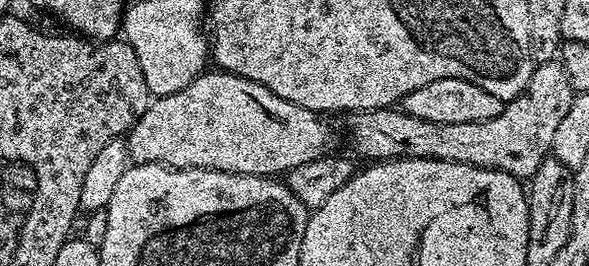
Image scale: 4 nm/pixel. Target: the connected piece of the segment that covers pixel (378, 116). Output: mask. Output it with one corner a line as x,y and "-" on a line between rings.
544,59
533,68
530,83
514,100
505,104
504,110
494,119
486,119
482,123
430,123
426,119
418,119
405,113
403,108
389,107
386,109
365,109
347,114
348,133
356,140
356,149
364,159
387,161
393,157
425,157
435,161
453,161
466,163
483,169
497,169
509,173
517,179
530,179
534,171
549,156
554,143
554,131
562,124
566,111
570,111
573,99
570,87
570,75
566,75
563,65
556,59

